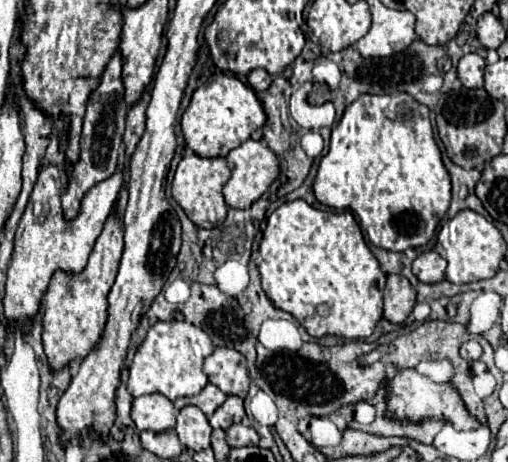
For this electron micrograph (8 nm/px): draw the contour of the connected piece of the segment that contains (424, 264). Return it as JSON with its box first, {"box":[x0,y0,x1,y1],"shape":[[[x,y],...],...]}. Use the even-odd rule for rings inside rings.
{"box":[413,252,447,284],"shape":[[[423,252],[413,260],[413,274],[423,282],[423,284],[435,284],[445,278],[445,268],[447,262],[441,258],[437,252]]]}

